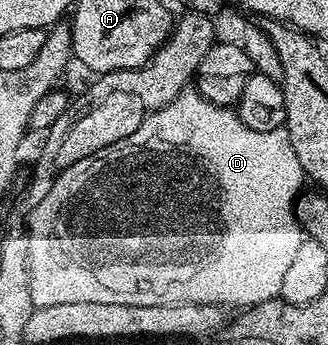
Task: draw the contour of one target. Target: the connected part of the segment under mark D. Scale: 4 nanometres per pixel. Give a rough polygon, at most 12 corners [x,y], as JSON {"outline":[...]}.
{"outline":[[196,91],[62,175],[34,306],[274,300],[299,251],[284,128]]}

